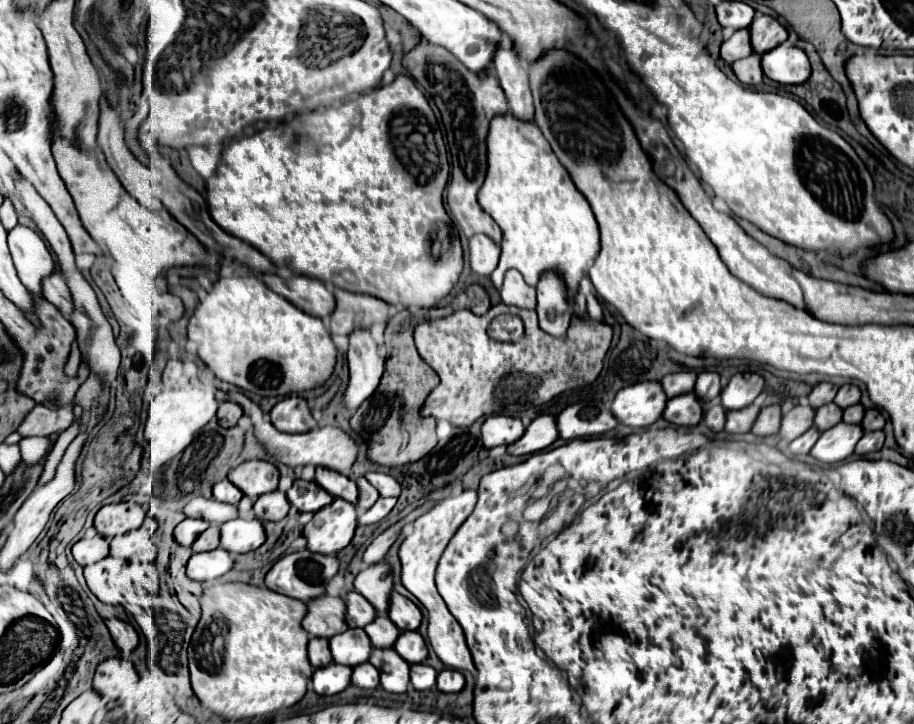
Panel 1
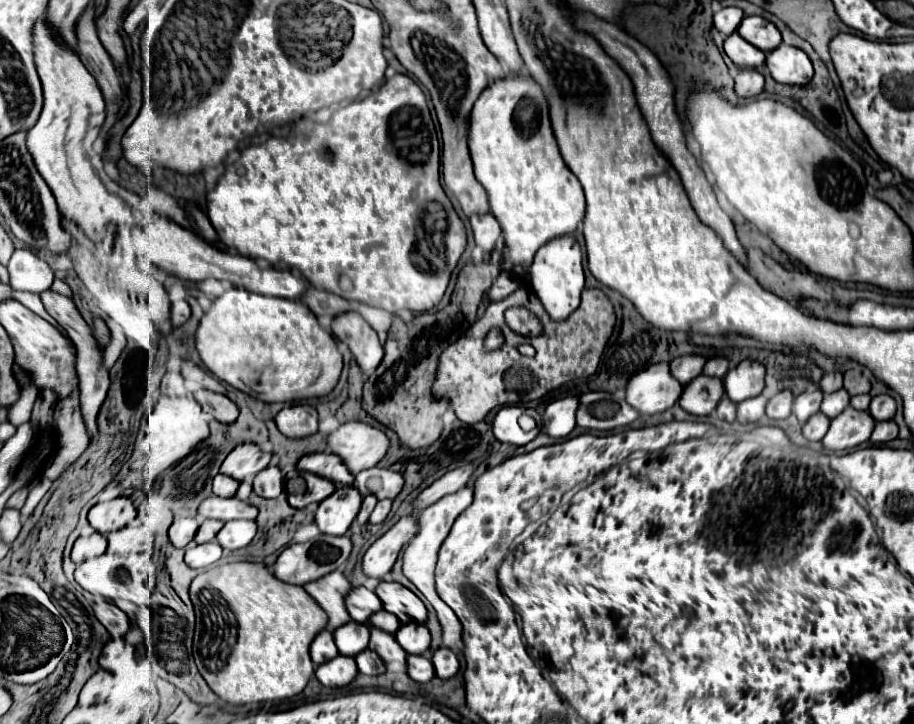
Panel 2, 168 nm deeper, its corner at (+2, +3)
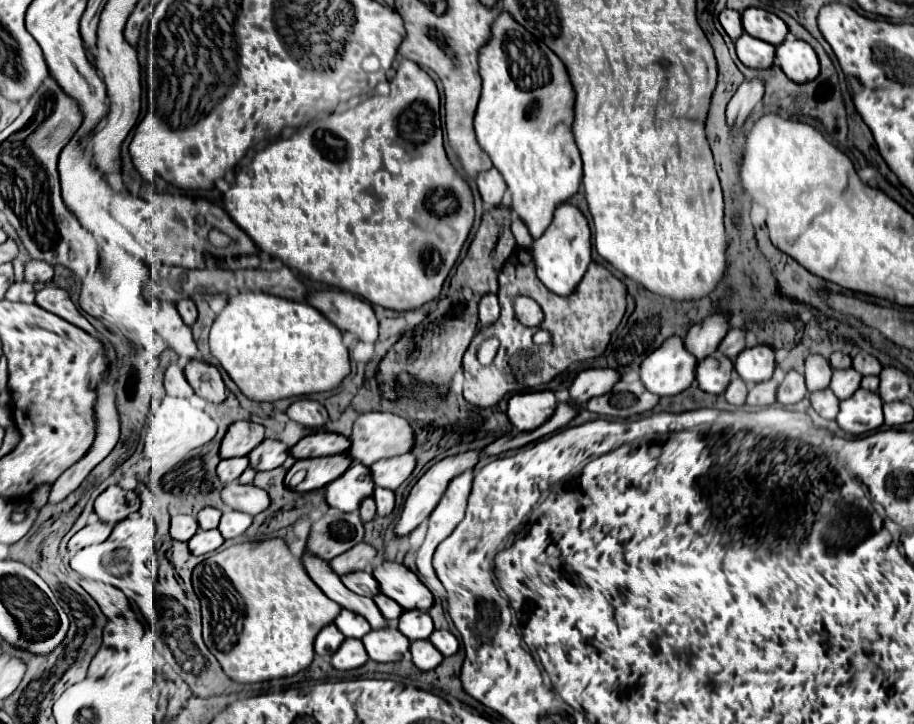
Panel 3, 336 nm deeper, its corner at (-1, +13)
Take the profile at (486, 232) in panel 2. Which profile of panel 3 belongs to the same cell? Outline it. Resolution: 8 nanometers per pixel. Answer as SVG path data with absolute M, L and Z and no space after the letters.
M495 167L477 175L477 187L479 187L479 193L483 197L483 203L487 203L489 207L497 207L503 199L505 189L507 189L505 181L501 179L501 173Z

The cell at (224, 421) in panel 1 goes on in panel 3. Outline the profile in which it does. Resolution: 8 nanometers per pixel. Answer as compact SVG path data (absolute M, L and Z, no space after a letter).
M193 359L185 365L183 371L185 371L185 379L189 381L189 385L193 387L193 391L197 395L205 397L211 403L225 401L225 397L227 397L225 383L221 379L221 373L213 365Z

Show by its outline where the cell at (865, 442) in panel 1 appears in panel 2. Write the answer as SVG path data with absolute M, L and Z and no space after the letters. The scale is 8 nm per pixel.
M882 421L882 423L876 423L876 427L870 435L870 441L872 443L886 443L896 437L898 437L898 425L894 421Z

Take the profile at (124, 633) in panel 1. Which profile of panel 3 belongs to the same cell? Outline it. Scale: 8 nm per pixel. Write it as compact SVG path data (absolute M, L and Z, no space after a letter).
M77 577L77 581L95 599L95 603L101 607L101 611L109 619L111 617L117 617L117 615L121 615L123 611L129 609L129 601L123 595L123 591L119 591L119 589L115 589L111 585L99 583L99 581L89 581L85 577Z

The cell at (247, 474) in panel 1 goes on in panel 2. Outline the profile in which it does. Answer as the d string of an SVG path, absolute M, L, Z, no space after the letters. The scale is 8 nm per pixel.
M244 443L244 445L238 445L224 459L220 473L234 477L236 481L244 481L246 477L252 477L252 475L260 473L262 469L266 469L270 465L270 459L272 459L272 453L260 451L258 445Z

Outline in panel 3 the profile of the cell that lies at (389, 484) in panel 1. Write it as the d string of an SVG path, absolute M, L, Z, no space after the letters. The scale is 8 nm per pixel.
M399 455L391 459L379 459L371 465L371 473L375 479L375 485L395 491L415 469L415 455Z

